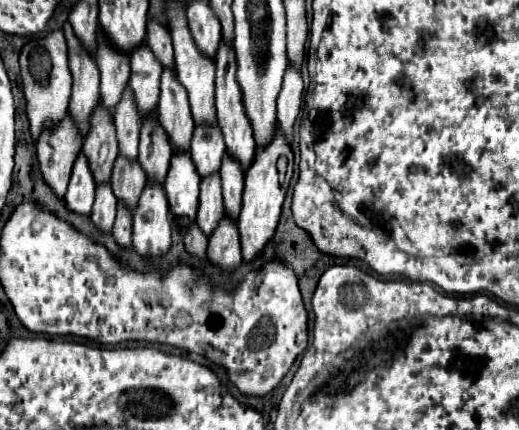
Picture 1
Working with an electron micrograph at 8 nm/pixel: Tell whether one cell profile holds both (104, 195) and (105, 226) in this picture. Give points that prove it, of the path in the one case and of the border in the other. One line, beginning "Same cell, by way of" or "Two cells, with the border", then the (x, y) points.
Same cell, by way of (106, 211)

